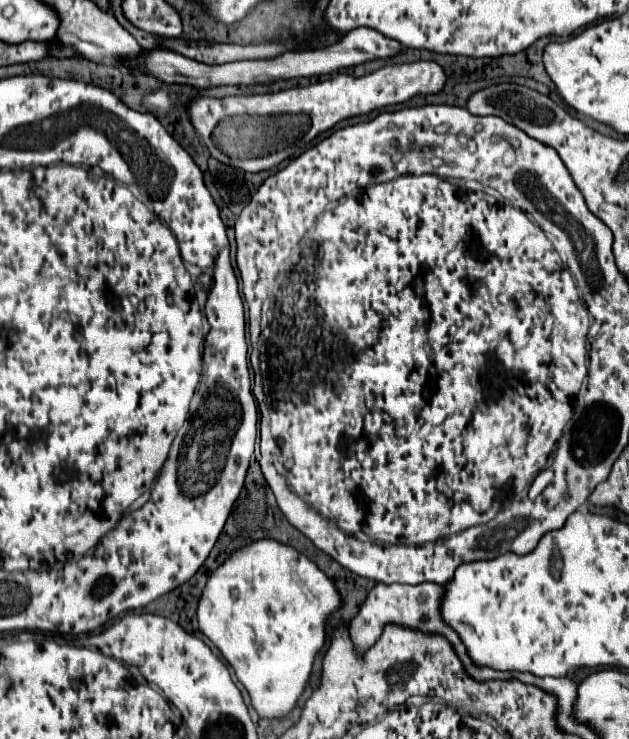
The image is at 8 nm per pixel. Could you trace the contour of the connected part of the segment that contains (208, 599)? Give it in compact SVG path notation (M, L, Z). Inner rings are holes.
M256 539L250 545L236 549L210 575L198 601L196 619L200 633L204 633L232 665L238 681L246 687L256 713L268 721L282 721L296 707L312 675L314 657L326 643L328 617L340 607L342 597L334 581L328 579L314 561L292 545L284 545L276 539Z

